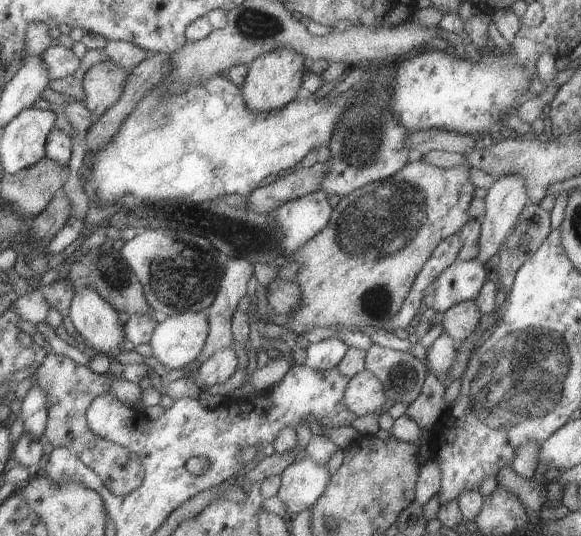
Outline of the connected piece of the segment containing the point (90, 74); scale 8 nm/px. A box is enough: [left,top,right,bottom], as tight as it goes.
[82,61,128,118]

